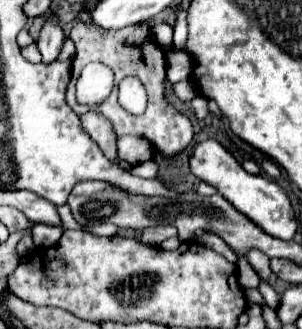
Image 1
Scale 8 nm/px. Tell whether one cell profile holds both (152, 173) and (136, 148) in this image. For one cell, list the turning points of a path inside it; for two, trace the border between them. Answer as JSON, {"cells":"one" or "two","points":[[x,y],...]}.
{"cells":"two","points":[[135,166],[138,165],[138,163],[144,163],[144,161],[149,161],[150,159],[153,159]]}

